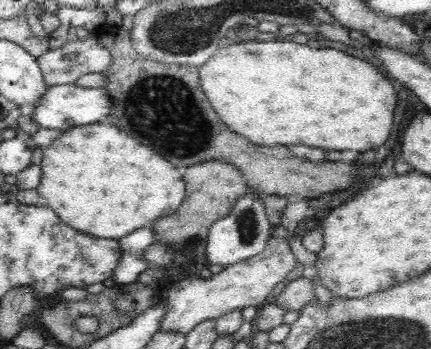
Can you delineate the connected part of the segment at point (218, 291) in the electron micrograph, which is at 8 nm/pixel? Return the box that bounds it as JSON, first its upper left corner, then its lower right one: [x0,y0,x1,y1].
[159,236,298,333]

